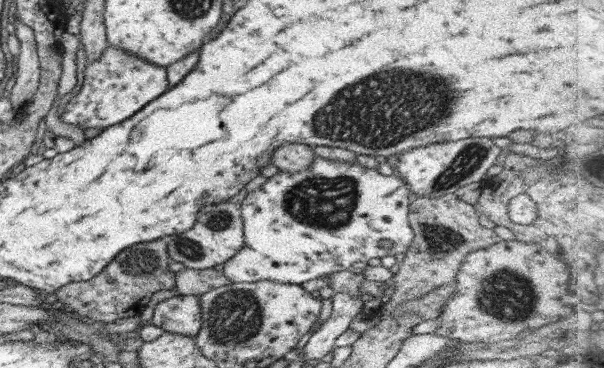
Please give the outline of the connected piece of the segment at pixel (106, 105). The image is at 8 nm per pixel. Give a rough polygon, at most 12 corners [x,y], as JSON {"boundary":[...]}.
{"boundary":[[106,46],[59,120],[112,127],[168,88],[165,67]]}

